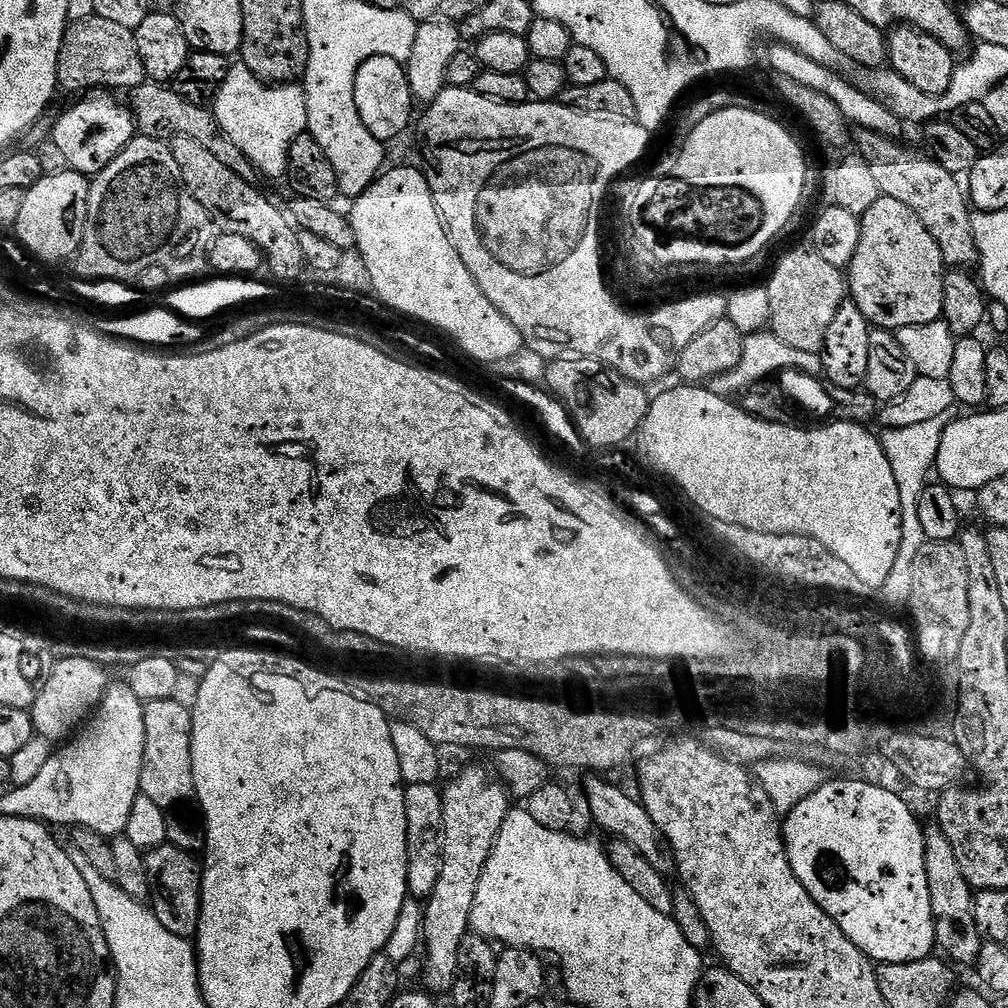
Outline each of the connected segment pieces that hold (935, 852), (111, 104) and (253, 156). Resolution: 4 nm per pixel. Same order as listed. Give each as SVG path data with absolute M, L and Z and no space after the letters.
M938 826L931 827L924 828L924 857L926 882L930 886L930 906L936 923L936 948L944 951L943 955L953 965L972 966L975 965L982 943L982 933L972 913L974 889L962 878L962 870L958 867L958 860L954 858L953 847L946 842L942 830Z
M89 90L77 99L80 100L77 104L70 105L60 117L55 117L50 138L56 143L58 150L62 150L71 171L89 178L96 176L102 170L106 170L106 166L110 166L110 162L114 162L114 158L122 154L125 146L137 137L138 129L131 107L127 103L119 104L112 96L115 95L108 90Z
M243 66L229 67L226 82L214 101L214 115L220 129L230 137L234 146L246 154L261 177L276 180L288 171L288 155L294 138L308 131L306 94L299 83L271 85L259 80Z

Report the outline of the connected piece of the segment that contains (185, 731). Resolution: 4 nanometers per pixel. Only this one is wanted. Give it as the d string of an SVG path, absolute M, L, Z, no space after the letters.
M159 700L144 706L146 746L142 758L140 795L158 802L165 810L191 801L196 794L192 765L192 710L173 700Z

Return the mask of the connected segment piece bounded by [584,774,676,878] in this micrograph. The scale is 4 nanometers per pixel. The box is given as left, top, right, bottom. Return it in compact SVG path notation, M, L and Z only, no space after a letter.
M592 774L587 777L584 792L588 795L588 808L592 811L592 820L604 832L609 832L609 837L624 840L646 860L658 874L668 878L676 872L676 857L672 855L672 848L668 839L654 826L650 814L645 810L643 803L635 795L623 792L616 784L607 784L607 779Z

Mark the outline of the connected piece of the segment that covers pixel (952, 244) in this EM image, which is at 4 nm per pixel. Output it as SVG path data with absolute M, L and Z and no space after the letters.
M865 130L857 131L854 136L854 144L860 147L857 148L858 155L867 162L870 174L874 174L880 194L903 202L914 210L914 214L918 214L918 218L922 218L922 226L926 226L926 230L930 230L930 238L938 242L938 250L942 250L942 258L949 269L971 269L978 257L970 201L961 181L942 170L942 166L923 151L911 152L896 143L900 142Z

